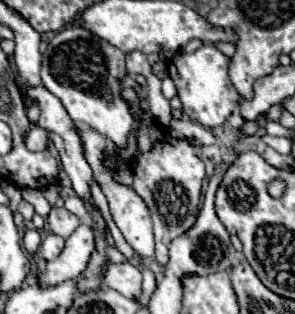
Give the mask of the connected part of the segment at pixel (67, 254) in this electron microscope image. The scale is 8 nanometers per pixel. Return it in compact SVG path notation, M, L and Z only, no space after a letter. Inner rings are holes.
M81 224L65 240L63 252L53 262L47 262L45 270L37 276L37 284L43 288L51 288L65 280L75 280L87 268L87 262L93 250L95 250L93 230Z

